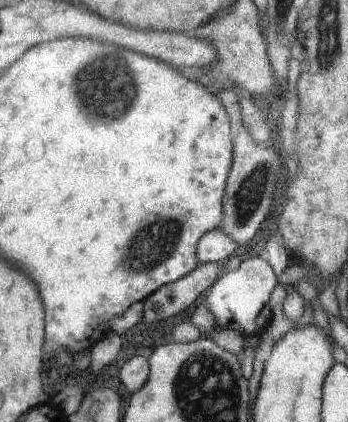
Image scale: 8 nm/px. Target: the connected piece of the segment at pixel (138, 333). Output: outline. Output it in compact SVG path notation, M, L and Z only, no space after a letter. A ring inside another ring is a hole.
M196 305L190 306L166 320L160 322L140 322L120 335L122 348L116 356L117 366L121 366L131 358L144 357L148 359L157 347L164 346L172 341L175 326L183 322L191 322Z

